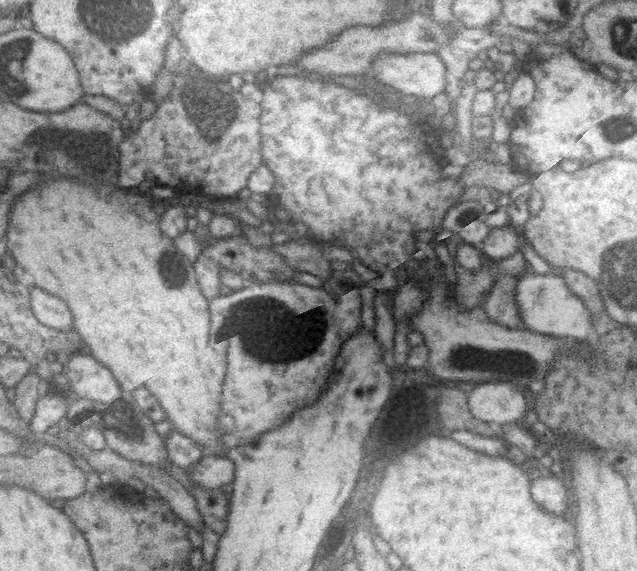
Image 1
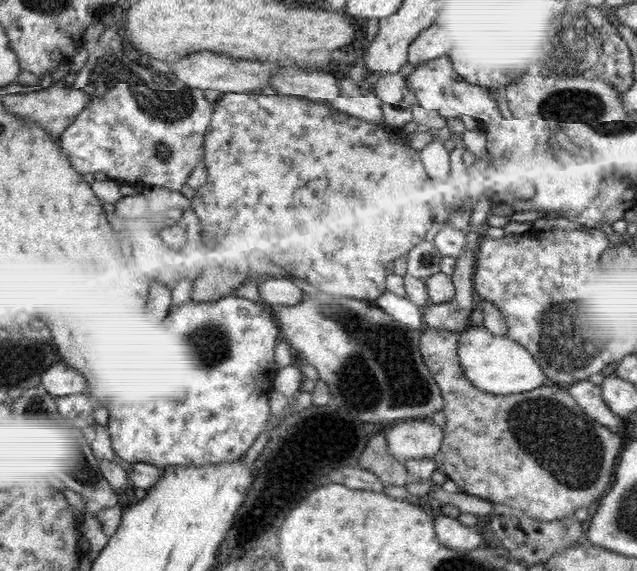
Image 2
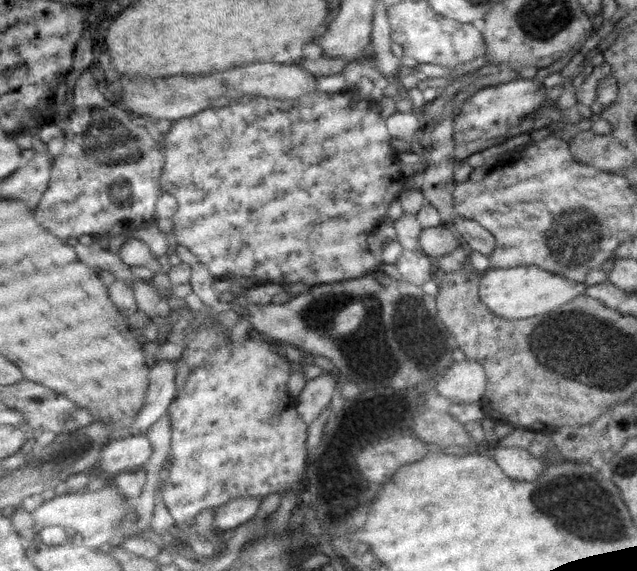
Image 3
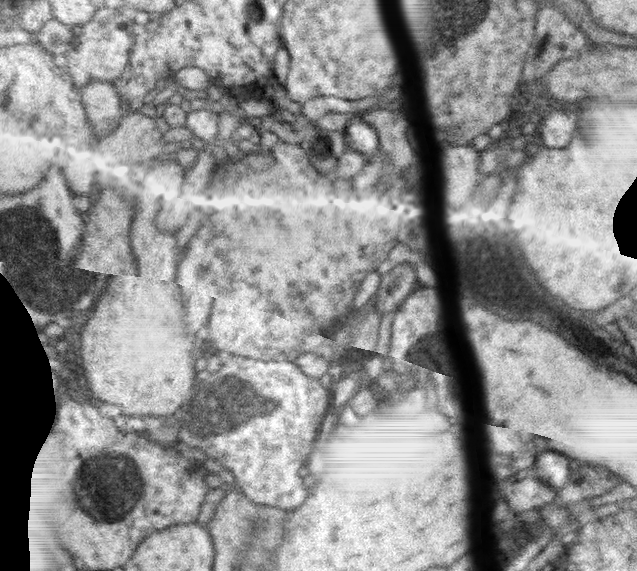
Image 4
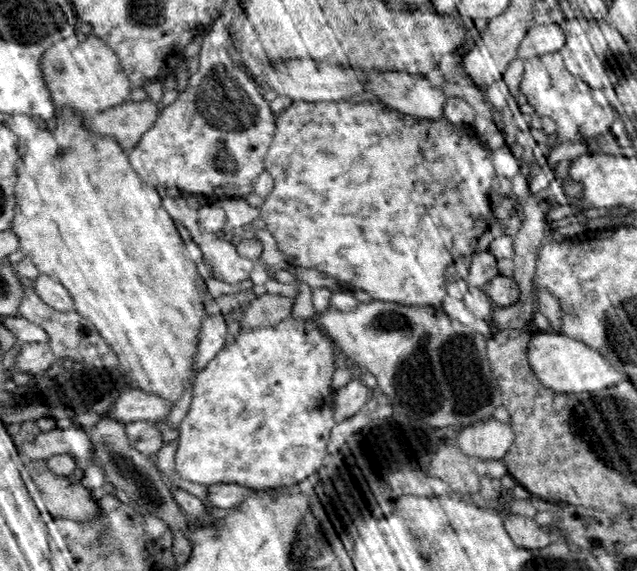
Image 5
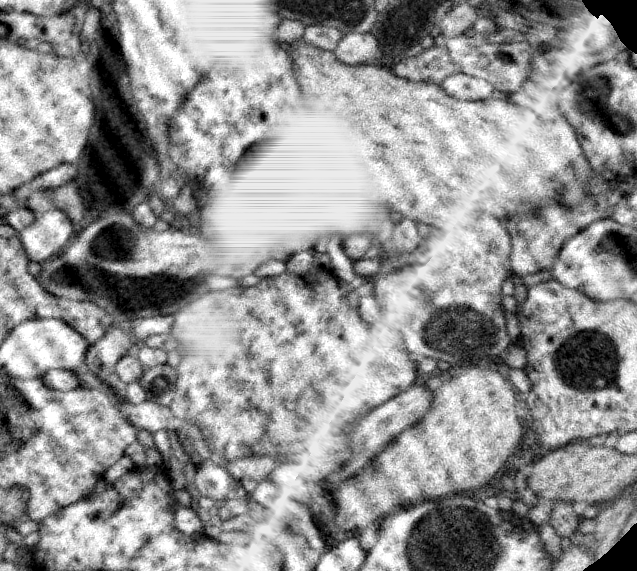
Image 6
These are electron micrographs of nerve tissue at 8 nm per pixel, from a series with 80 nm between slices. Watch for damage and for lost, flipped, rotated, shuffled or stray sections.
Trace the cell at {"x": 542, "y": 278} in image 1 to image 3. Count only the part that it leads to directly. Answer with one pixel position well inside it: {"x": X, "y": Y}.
{"x": 515, "y": 294}

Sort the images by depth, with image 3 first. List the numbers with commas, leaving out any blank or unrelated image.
3, 5, 2, 6, 4, 1

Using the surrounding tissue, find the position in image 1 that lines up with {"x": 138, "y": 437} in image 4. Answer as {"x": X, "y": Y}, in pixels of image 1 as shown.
{"x": 168, "y": 26}

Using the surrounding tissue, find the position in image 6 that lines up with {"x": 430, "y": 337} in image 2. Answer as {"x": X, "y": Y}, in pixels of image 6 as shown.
{"x": 102, "y": 329}

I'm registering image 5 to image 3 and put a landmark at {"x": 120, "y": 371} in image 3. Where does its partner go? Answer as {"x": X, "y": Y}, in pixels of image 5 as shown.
{"x": 168, "y": 325}

